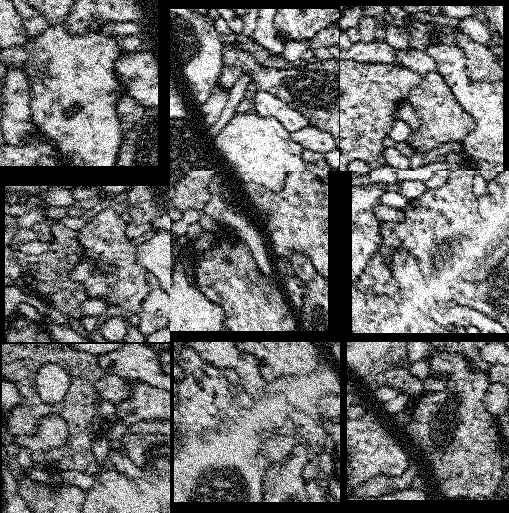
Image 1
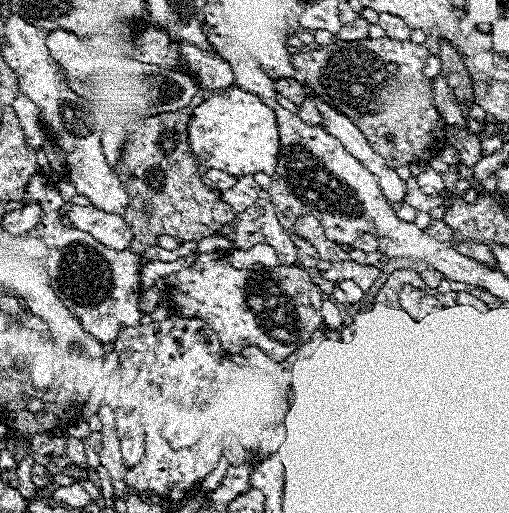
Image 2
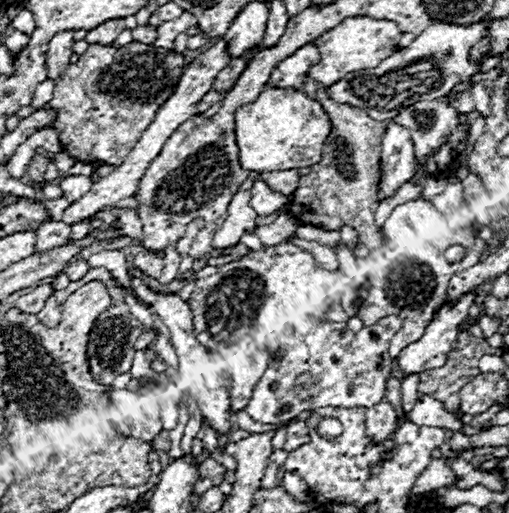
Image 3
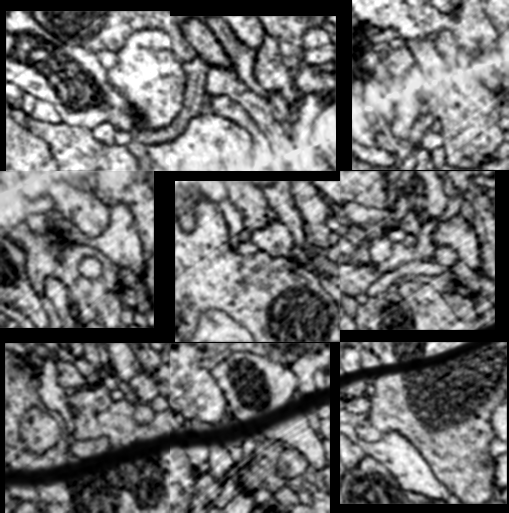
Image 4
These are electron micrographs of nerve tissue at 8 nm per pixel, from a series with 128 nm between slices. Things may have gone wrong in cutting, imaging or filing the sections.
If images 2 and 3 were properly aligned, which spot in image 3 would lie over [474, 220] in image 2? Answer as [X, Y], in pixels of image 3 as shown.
[32, 219]

